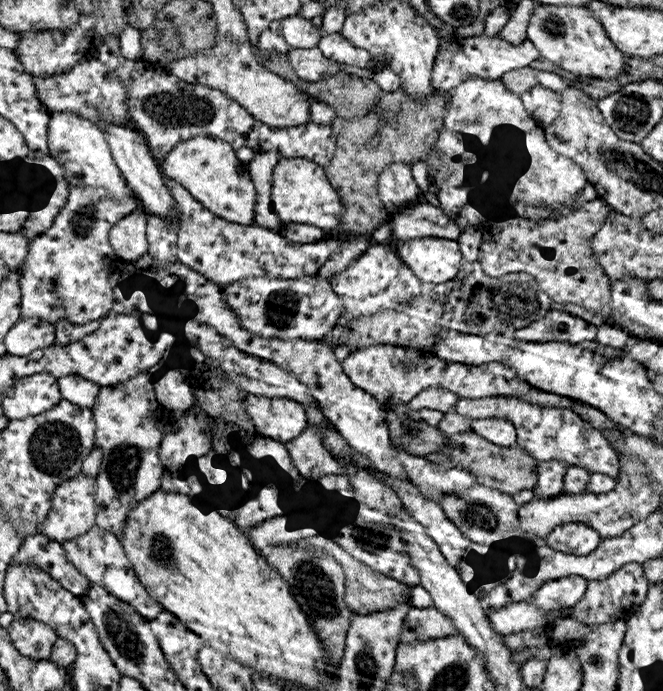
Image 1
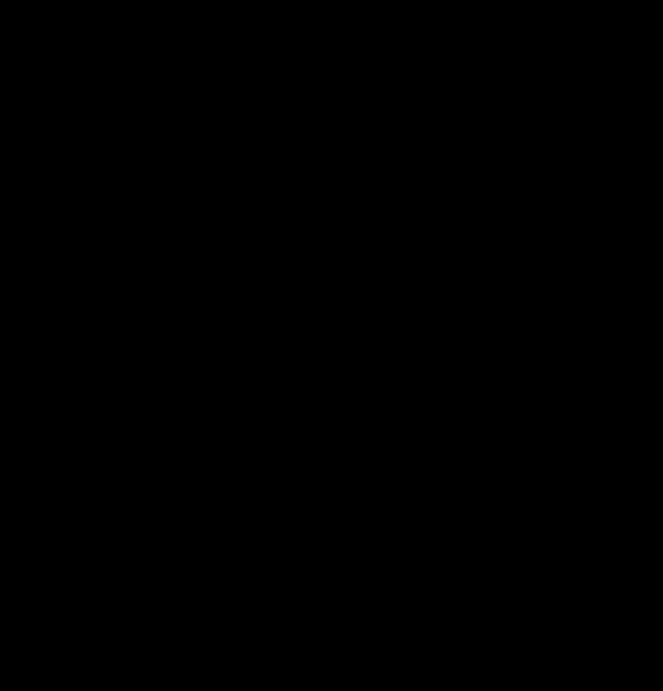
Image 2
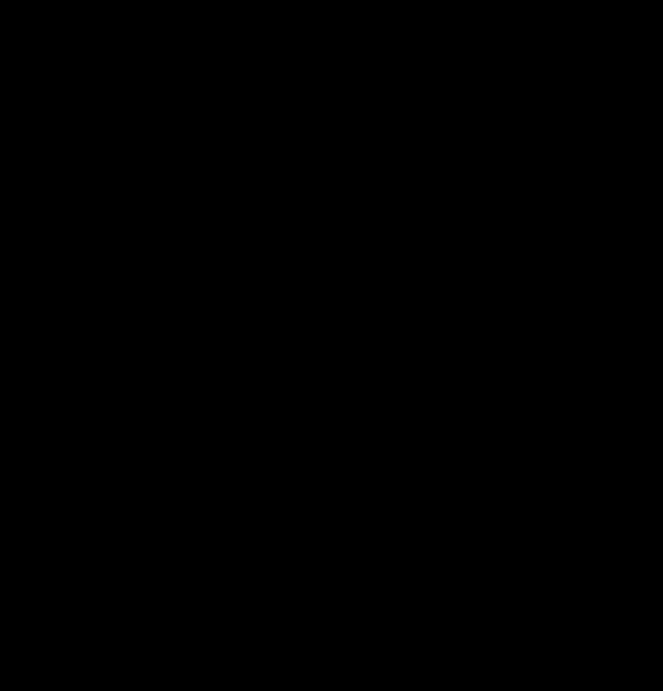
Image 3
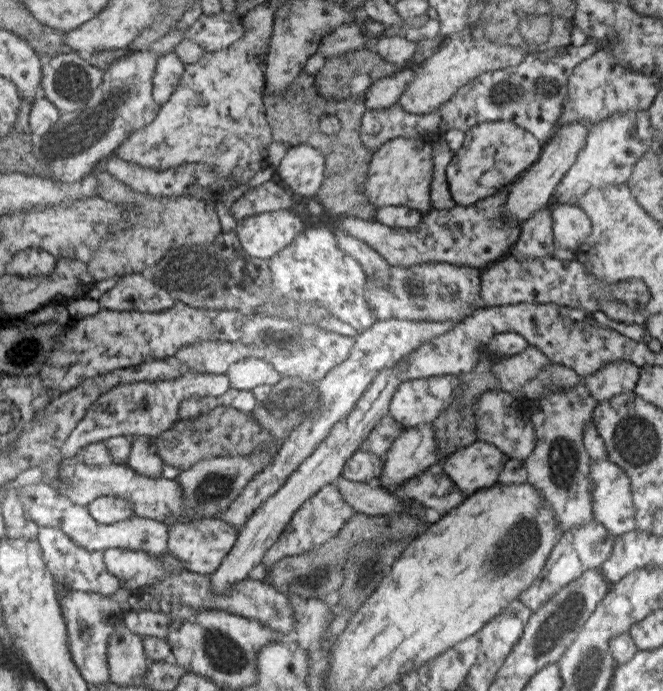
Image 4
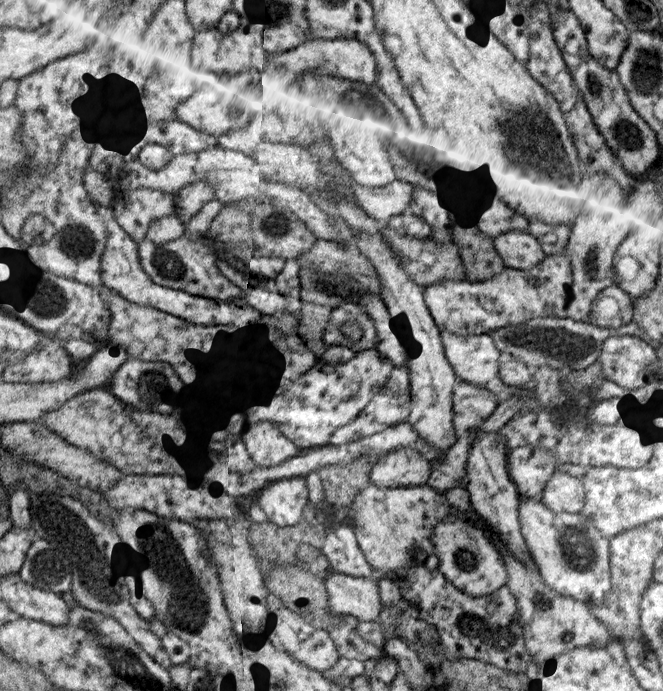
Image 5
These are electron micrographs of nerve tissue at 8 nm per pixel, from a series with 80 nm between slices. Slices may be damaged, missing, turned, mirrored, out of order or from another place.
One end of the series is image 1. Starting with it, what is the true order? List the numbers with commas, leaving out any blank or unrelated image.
1, 4, 5

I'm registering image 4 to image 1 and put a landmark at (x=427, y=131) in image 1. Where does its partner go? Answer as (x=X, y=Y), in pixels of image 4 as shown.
(x=270, y=107)

